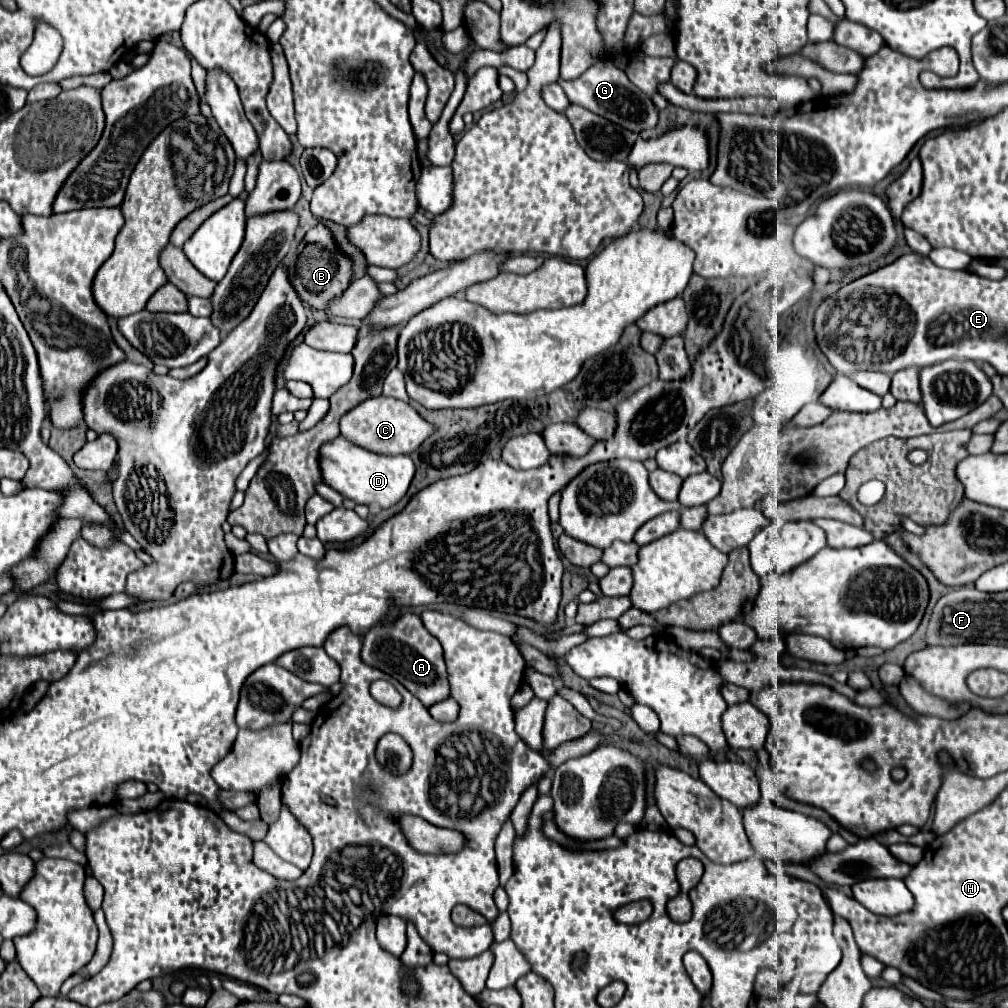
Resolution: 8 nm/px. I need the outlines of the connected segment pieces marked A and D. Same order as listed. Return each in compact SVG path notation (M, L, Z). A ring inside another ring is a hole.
M412 612L402 614L400 620L396 620L396 624L392 626L376 624L372 630L368 630L364 636L362 658L374 668L380 668L382 672L394 676L428 708L450 698L450 682L442 644L424 628L420 616Z
M338 436L334 442L324 444L320 452L320 468L324 470L324 482L332 486L336 492L340 492L344 498L354 500L356 504L378 504L380 508L390 508L398 504L414 478L416 466L410 456L380 456L374 452L368 452L346 438Z

